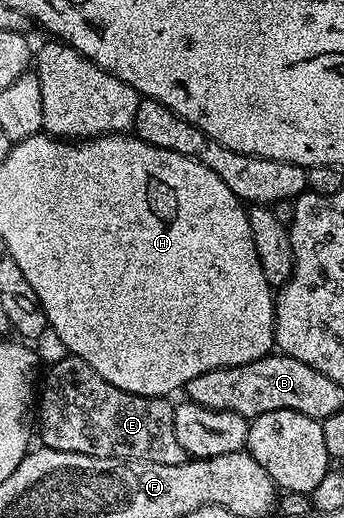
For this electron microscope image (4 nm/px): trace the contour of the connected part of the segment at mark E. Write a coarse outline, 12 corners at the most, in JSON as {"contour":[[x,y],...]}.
{"contour":[[75,354],[36,402],[42,446],[181,464],[175,403]]}

